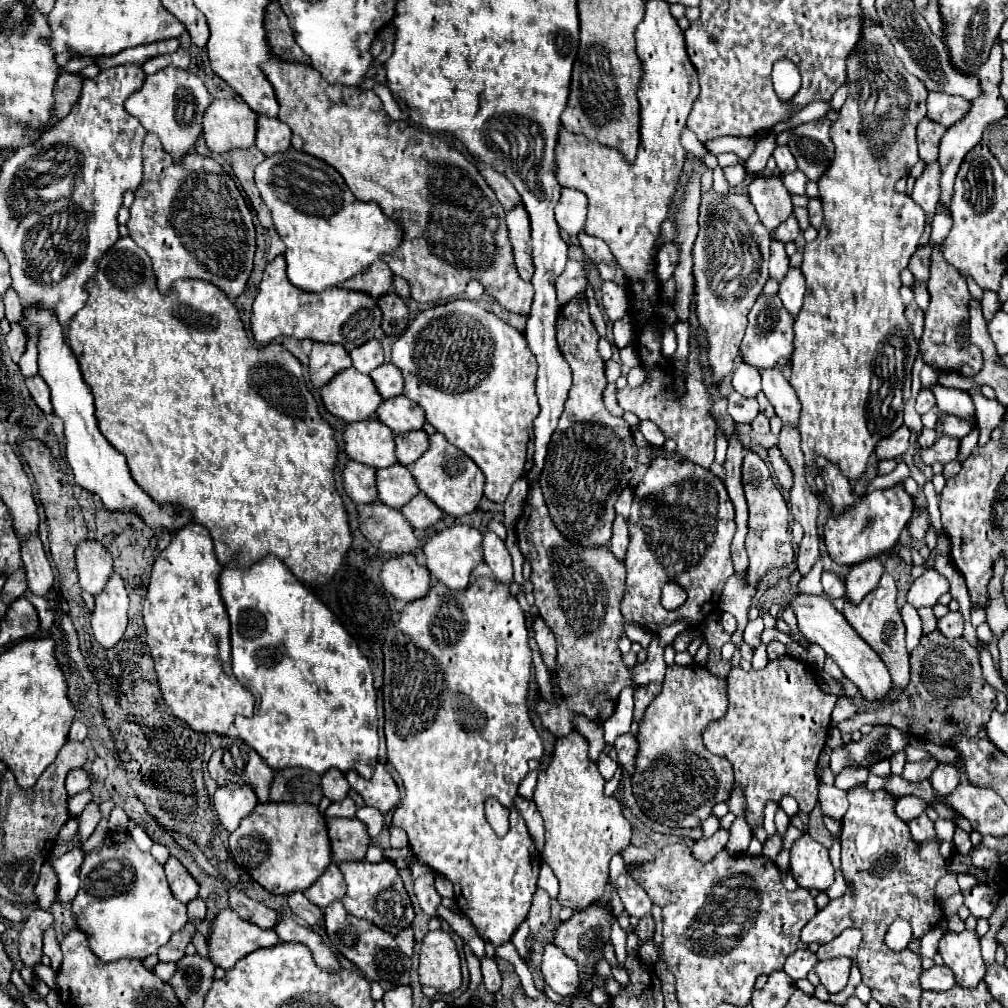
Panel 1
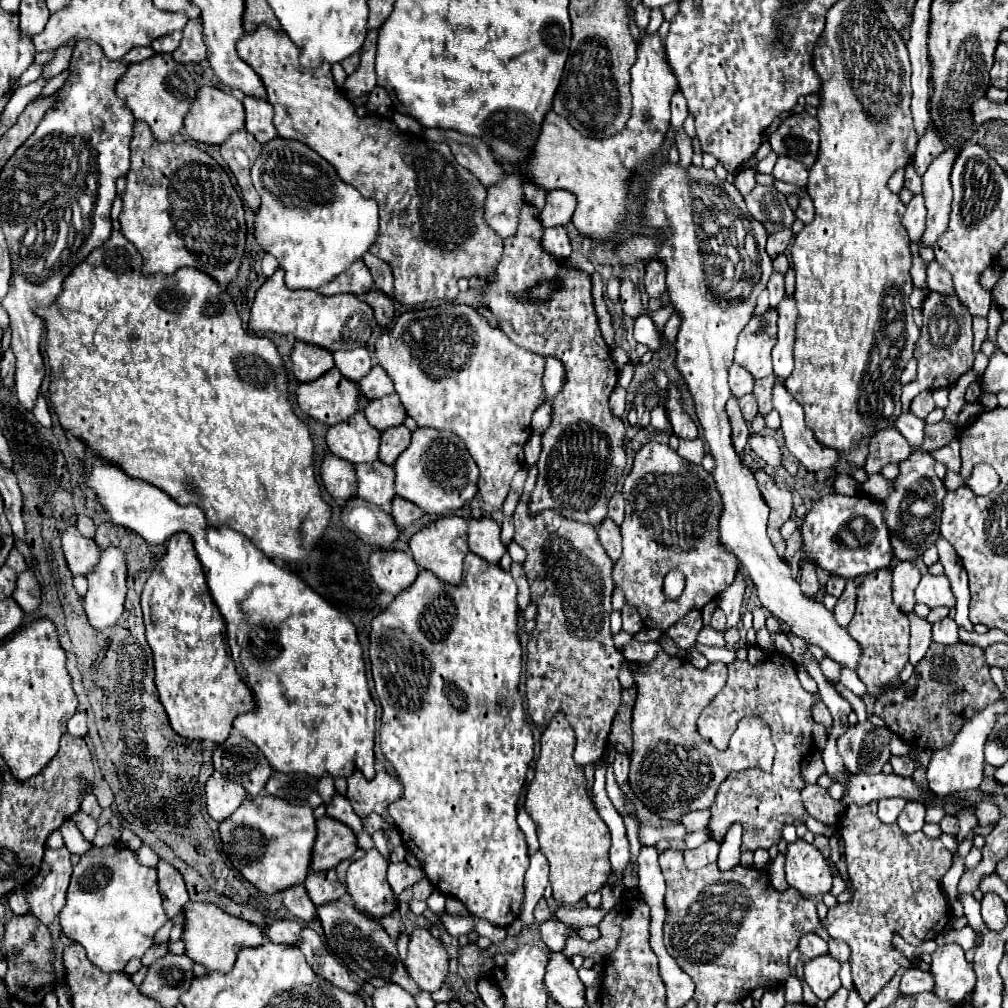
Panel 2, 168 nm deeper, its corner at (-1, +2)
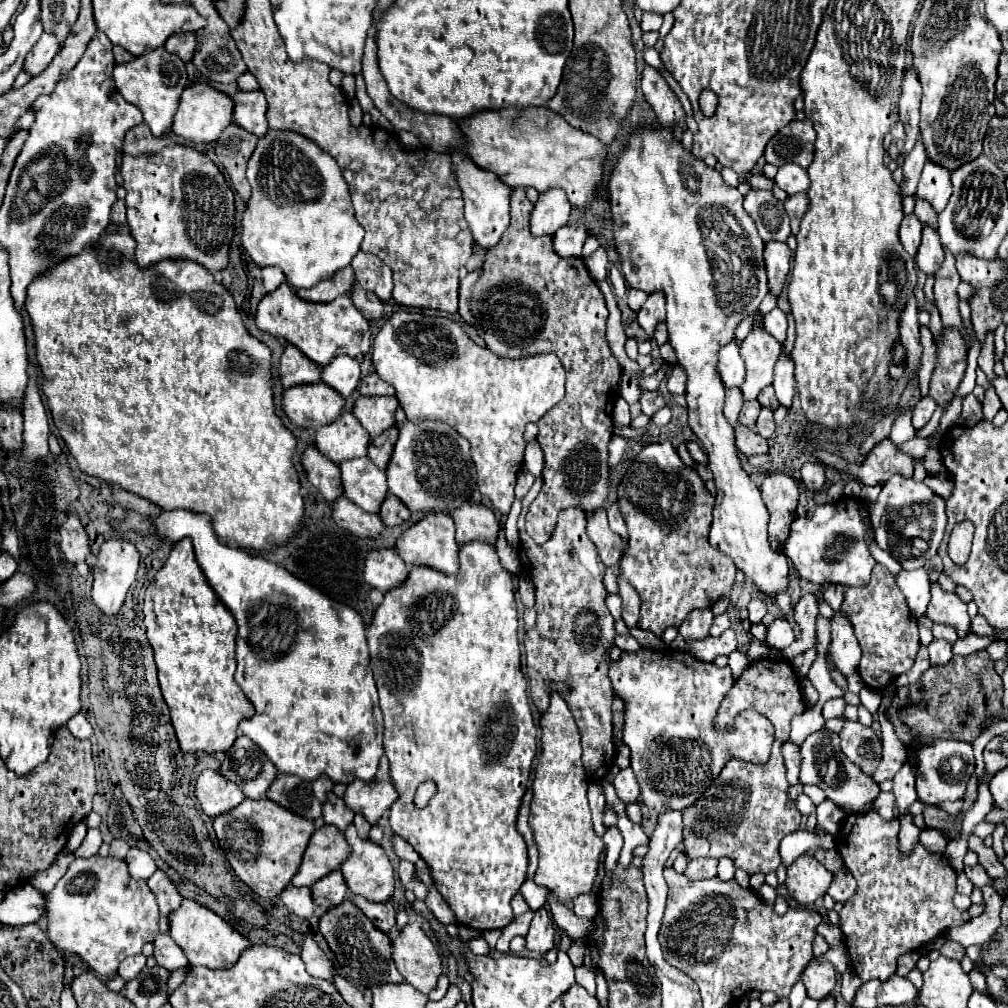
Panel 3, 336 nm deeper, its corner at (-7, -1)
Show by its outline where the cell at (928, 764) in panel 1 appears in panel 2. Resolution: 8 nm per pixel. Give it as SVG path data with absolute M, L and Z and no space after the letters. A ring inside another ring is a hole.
M892 755L890 765L892 765L892 771L896 775L902 775L902 777L910 777L912 771L914 771L914 761L908 755L904 755L904 757L894 757Z

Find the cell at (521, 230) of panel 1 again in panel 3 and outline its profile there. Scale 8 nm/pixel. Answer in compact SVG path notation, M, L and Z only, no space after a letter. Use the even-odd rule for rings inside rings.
M452 152L452 160L454 160L454 168L458 168L458 182L466 204L466 222L472 230L472 236L478 246L492 248L500 242L502 234L510 226L510 196L514 188L504 184L498 176L494 176L494 172L488 172L476 166L472 160L464 158L460 152Z

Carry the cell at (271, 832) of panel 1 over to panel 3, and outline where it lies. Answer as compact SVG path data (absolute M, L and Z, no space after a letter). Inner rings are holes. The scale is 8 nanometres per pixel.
M246 798L224 816L218 816L214 820L214 830L220 848L224 850L226 860L230 862L236 876L244 884L248 884L258 896L274 898L280 896L282 890L296 876L310 836L314 834L314 822L274 804L268 798Z

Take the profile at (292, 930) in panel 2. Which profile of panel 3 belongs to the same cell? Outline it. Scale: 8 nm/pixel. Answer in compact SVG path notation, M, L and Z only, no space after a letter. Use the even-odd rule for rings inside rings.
M304 934L304 940L300 944L300 958L312 976L332 982L332 974L334 974L332 962L324 954L324 950L314 942L314 938L310 934Z

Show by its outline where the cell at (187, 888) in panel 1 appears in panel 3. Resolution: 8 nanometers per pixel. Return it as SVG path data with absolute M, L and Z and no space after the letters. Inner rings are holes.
M156 870L148 878L148 886L156 894L156 898L158 898L158 906L160 906L160 914L162 916L170 916L174 910L180 908L184 898L180 896L176 884L168 878L168 874L164 870Z

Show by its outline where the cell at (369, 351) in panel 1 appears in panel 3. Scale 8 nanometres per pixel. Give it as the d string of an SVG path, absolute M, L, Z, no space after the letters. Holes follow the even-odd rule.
M346 354L334 358L328 366L324 366L322 372L322 382L338 390L344 398L350 398L360 384L362 370L360 370L360 360L350 358Z

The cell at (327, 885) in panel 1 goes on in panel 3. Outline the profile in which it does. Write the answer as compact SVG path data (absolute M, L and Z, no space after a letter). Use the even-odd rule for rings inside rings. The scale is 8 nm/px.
M334 870L330 872L328 876L320 878L314 886L312 886L312 898L314 898L314 904L322 906L322 908L332 908L336 904L342 904L344 898L346 898L346 882L344 882L344 876L340 870Z

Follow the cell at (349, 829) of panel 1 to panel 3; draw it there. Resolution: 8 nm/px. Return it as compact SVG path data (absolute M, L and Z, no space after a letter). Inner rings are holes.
M322 826L312 834L312 840L308 842L304 860L292 884L312 886L332 870L338 870L346 856L350 856L350 844L346 842L344 832L334 826Z

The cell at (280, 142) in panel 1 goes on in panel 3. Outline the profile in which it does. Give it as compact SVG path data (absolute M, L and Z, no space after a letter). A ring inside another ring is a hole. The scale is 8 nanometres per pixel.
M260 90L234 94L234 122L258 138L264 138L268 132L266 108L266 96Z

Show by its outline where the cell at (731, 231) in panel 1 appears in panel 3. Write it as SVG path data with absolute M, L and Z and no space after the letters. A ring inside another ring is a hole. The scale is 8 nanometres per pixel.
M666 128L636 132L628 140L628 150L618 156L610 176L610 212L614 222L614 242L620 254L622 274L628 284L642 292L666 294L666 322L670 344L676 352L680 368L686 372L686 402L688 424L702 442L708 456L708 468L716 482L714 522L710 530L710 544L724 556L732 558L736 568L750 578L766 598L776 598L778 592L790 590L788 558L774 550L768 542L768 508L762 500L760 488L742 468L738 448L734 446L734 428L724 416L726 388L718 374L718 352L734 340L738 324L750 316L762 298L768 294L768 278L764 266L764 240L750 214L742 208L744 196L730 188L722 174L708 168L704 160L694 158L682 148L674 134Z

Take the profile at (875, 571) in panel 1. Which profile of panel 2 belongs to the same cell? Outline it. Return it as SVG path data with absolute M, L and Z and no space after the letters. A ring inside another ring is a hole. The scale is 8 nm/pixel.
M848 581L842 597L838 599L838 603L834 607L836 623L840 627L848 627L848 623L854 617L854 609L856 609L856 581Z

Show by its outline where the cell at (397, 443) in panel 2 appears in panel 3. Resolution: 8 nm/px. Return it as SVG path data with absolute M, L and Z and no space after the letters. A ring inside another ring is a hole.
M394 426L394 428L388 428L388 430L382 432L380 436L372 438L368 456L372 458L372 462L374 462L378 468L382 468L382 470L388 468L388 462L390 462L390 458L392 458L396 440L398 440L398 428L396 428L396 426Z

